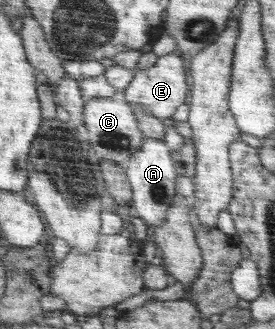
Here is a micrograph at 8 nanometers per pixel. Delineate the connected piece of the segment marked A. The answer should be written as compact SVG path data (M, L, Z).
M145 138L144 145L134 154L132 159L125 164L125 174L129 179L133 196L130 209L135 215L144 220L150 226L160 227L166 223L170 203L174 199L174 181L176 181L175 161L172 159L172 151L162 139Z

